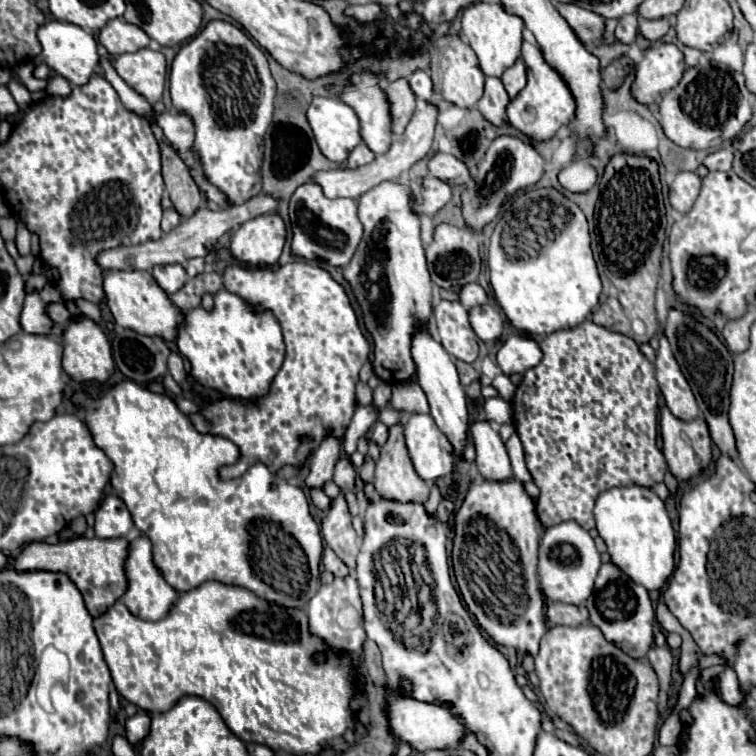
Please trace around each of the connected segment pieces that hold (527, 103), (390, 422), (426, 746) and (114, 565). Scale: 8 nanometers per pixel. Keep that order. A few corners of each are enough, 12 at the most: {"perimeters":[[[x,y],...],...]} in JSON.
{"perimeters":[[[523,42],[527,86],[507,106],[543,142],[575,118],[575,100],[537,44]],[[383,408],[379,420],[387,426],[401,424],[405,414],[401,410]],[[389,694],[395,738],[417,752],[459,746],[465,728],[447,706]],[[127,538],[31,542],[17,572],[63,572],[91,616],[127,588]]]}

